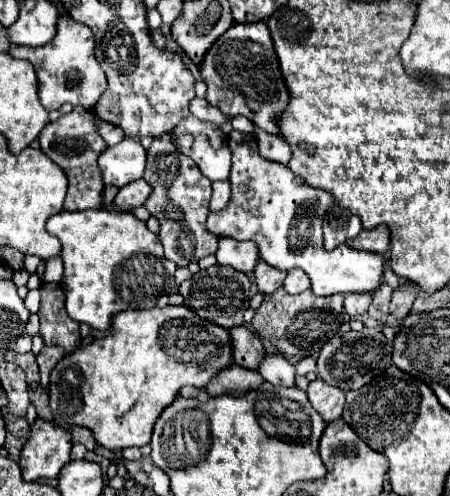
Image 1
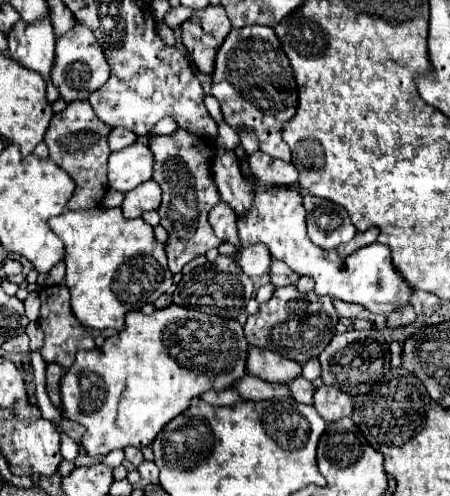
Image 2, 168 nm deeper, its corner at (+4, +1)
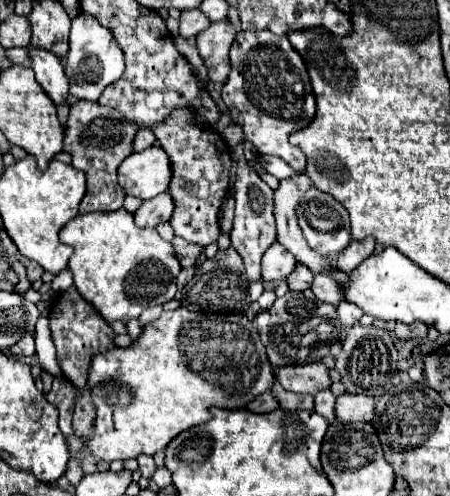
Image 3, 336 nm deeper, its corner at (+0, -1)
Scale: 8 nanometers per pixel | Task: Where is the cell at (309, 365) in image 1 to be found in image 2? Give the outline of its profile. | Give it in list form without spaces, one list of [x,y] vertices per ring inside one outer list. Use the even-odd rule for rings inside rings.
[[[317,358],[310,359],[303,365],[302,376],[311,382],[321,377],[321,367]]]

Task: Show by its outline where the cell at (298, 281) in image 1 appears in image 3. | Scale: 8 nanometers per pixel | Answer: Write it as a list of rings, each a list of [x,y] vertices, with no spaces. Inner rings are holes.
[[[317,275],[311,289],[313,289],[315,297],[323,303],[339,305],[341,301],[345,301],[345,291],[341,289],[341,285],[333,283],[333,279],[327,279],[327,275]]]

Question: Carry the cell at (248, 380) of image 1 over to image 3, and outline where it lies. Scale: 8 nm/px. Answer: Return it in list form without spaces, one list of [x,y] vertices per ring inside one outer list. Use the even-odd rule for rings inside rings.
[[[275,383],[273,393],[277,395],[277,399],[281,403],[281,409],[287,409],[287,411],[299,411],[299,409],[313,411],[313,405],[315,405],[313,395],[293,395],[293,393],[285,391],[279,383]]]

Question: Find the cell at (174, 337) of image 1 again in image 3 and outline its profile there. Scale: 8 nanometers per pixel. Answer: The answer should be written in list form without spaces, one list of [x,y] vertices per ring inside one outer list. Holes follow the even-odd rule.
[[[185,307],[163,311],[157,321],[143,327],[135,345],[127,349],[117,347],[93,357],[87,387],[97,407],[97,419],[95,435],[89,439],[89,451],[107,463],[115,459],[135,459],[141,453],[155,455],[179,433],[207,423],[211,419],[211,407],[245,409],[249,401],[271,391],[273,385],[275,369],[267,359],[257,329],[245,315],[191,313]]]

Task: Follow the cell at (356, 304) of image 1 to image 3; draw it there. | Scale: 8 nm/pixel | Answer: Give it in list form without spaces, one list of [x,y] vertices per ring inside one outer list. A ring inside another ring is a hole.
[[[349,301],[339,303],[339,305],[337,305],[337,313],[339,313],[339,321],[341,321],[343,327],[355,325],[355,323],[361,319],[361,315],[363,315],[361,307],[357,307],[355,303],[349,303]]]

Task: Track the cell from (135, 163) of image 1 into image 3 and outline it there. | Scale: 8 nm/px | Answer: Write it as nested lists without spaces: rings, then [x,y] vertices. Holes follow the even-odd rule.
[[[149,147],[129,155],[119,167],[119,185],[127,195],[153,199],[169,189],[173,171],[169,155],[161,147]]]

